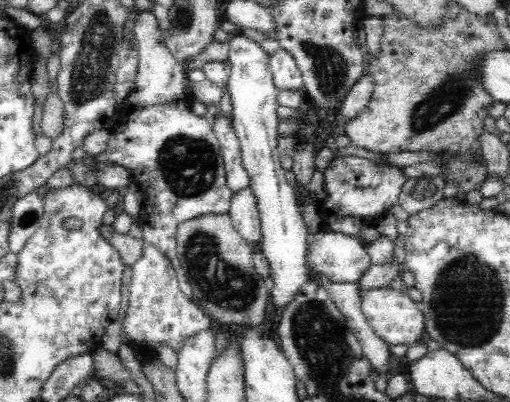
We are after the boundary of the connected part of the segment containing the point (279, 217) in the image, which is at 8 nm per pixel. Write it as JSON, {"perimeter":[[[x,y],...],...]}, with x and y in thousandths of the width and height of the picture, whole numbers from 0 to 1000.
{"perimeter":[[[459,85],[447,104],[447,221],[455,256],[455,313],[471,353],[475,400],[490,438],[488,465],[508,522],[516,572],[512,627],[527,652],[533,684],[527,744],[533,749],[535,774],[549,781],[582,719],[602,701],[598,634],[604,577],[588,530],[578,468],[561,448],[559,420],[547,393],[543,311],[549,296],[541,286],[547,266],[545,221],[529,172],[531,137],[486,87]]]}

